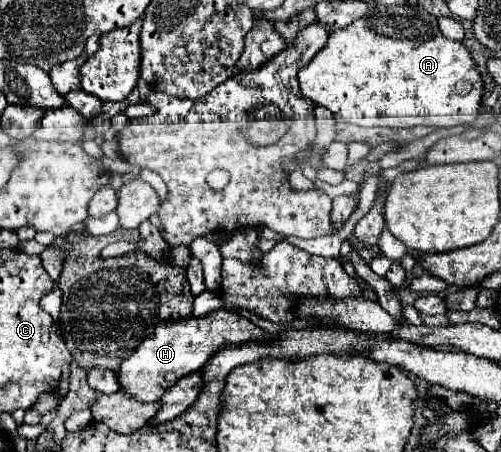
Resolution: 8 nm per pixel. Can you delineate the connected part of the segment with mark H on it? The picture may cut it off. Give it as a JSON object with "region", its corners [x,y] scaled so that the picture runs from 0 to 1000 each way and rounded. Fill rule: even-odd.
{"region":[[[427,686],[403,704],[367,704],[355,712],[323,712],[311,735],[275,765],[275,774],[244,801],[236,819],[236,850],[248,872],[275,881],[279,889],[311,889],[323,867],[347,854],[371,827],[395,823],[419,788],[443,774],[455,761],[487,761],[495,752],[519,752],[523,730],[507,721],[495,704],[455,690],[455,686]]]}

